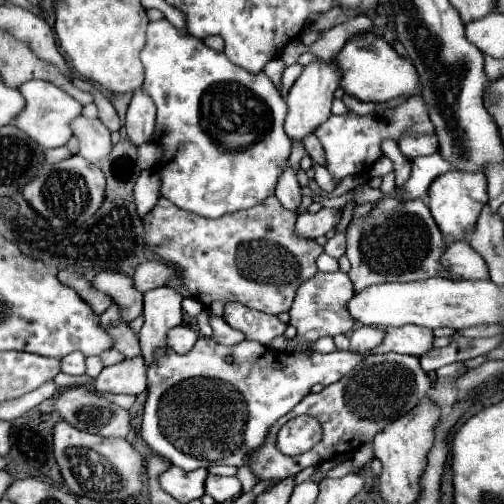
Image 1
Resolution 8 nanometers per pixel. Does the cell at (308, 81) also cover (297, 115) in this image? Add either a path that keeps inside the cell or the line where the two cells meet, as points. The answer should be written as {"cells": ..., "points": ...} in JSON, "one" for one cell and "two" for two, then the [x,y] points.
{"cells":"one","points":[[306,101]]}

